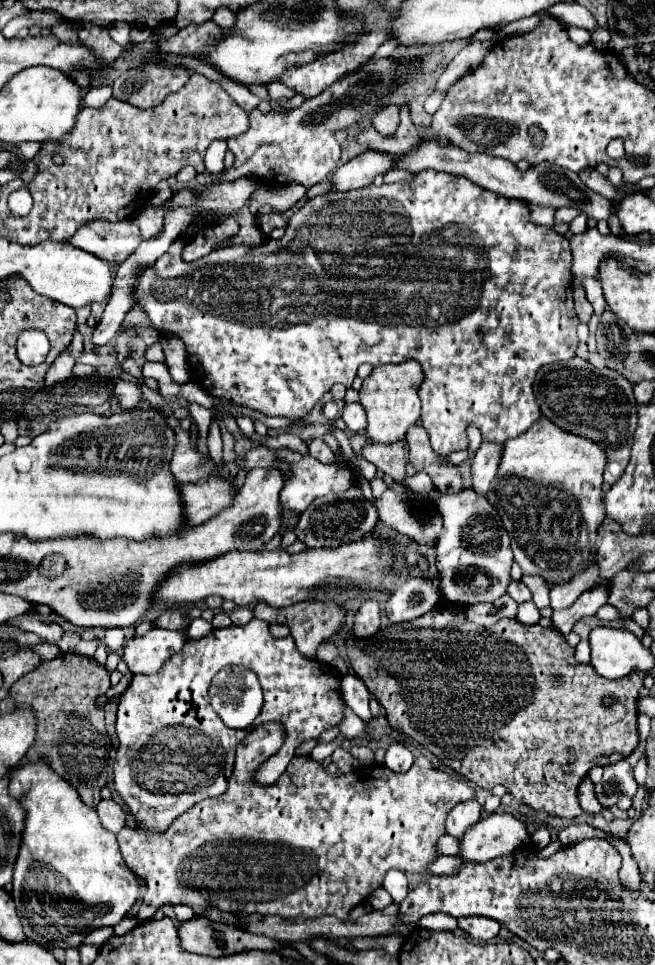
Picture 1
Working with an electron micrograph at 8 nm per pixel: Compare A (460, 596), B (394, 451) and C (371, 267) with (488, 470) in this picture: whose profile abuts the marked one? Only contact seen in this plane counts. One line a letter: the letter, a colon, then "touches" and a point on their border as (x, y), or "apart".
A: touches (476, 493)
B: apart
C: touches (492, 442)

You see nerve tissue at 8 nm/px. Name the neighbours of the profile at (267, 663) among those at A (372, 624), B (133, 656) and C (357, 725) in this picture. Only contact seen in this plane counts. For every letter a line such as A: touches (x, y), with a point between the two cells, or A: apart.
A: apart
B: touches (164, 663)
C: touches (342, 713)

